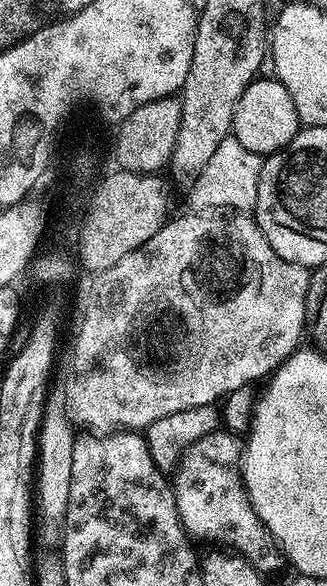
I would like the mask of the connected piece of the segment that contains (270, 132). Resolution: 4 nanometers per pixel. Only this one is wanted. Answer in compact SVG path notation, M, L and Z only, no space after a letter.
M257 77L249 83L248 88L242 93L242 97L238 97L230 135L240 141L251 153L267 157L273 155L275 151L280 151L301 130L302 124L298 117L298 109L294 109L294 97L288 92L286 85L282 85L280 80L275 77L269 77L269 79Z

